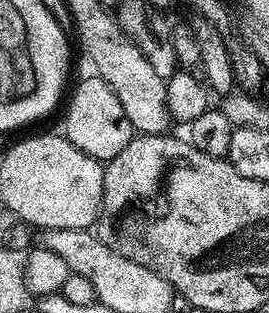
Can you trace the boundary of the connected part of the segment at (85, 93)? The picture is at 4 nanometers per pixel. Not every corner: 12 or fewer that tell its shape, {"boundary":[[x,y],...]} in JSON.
{"boundary":[[98,75],[72,93],[63,136],[107,163],[134,130]]}

